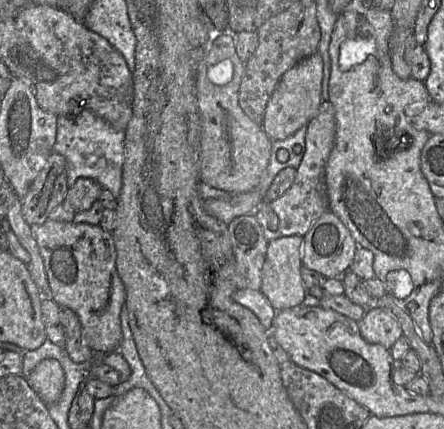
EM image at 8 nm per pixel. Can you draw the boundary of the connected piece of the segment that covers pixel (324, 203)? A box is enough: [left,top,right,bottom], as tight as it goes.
[255,100,336,240]

